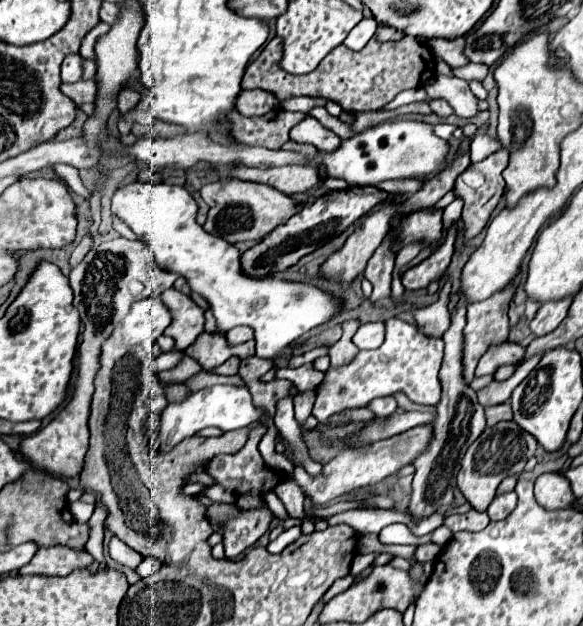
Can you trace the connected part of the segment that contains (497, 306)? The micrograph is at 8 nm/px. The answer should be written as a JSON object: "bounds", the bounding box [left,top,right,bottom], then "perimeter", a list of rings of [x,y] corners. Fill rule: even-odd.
{"bounds":[463,276,519,384],"perimeter":[[[519,276],[515,282],[493,294],[491,298],[483,302],[475,302],[467,308],[467,326],[465,326],[465,370],[463,378],[465,384],[473,380],[473,370],[481,354],[489,348],[493,342],[503,342],[509,336],[509,318],[507,308],[515,294],[515,288],[519,284]]]}

